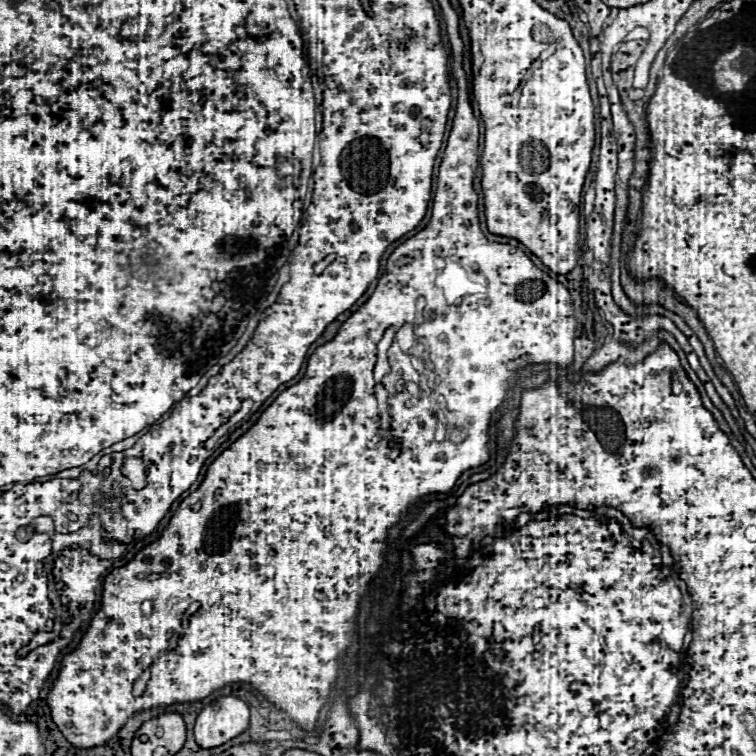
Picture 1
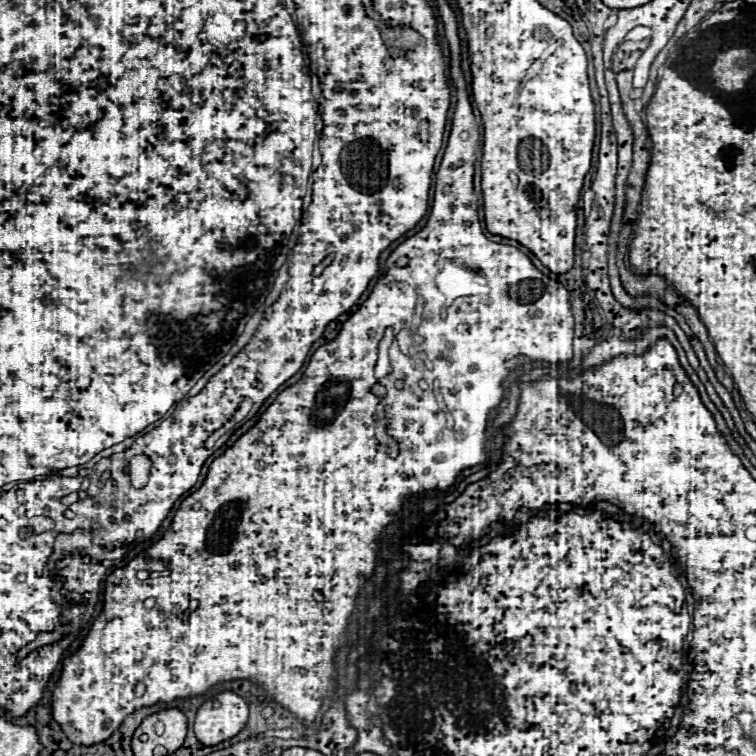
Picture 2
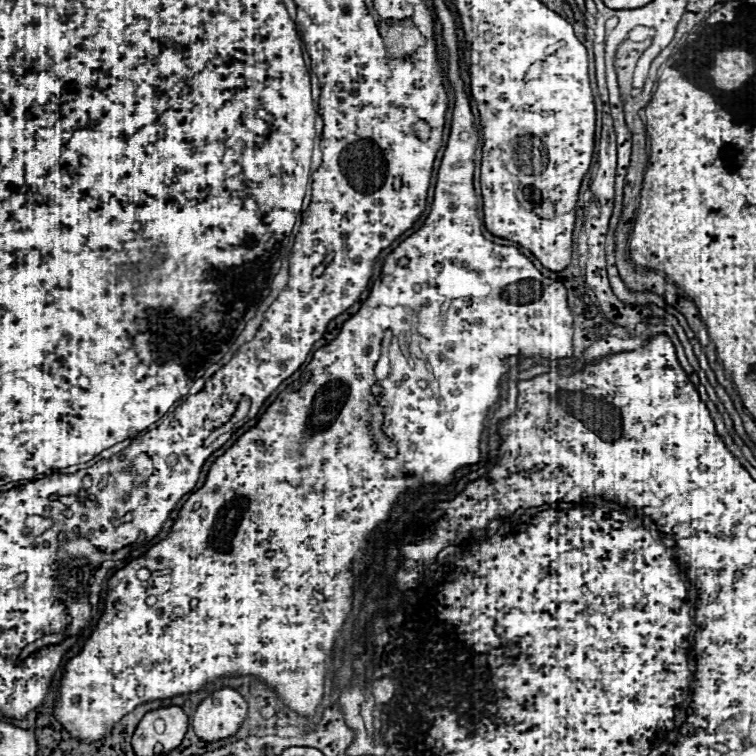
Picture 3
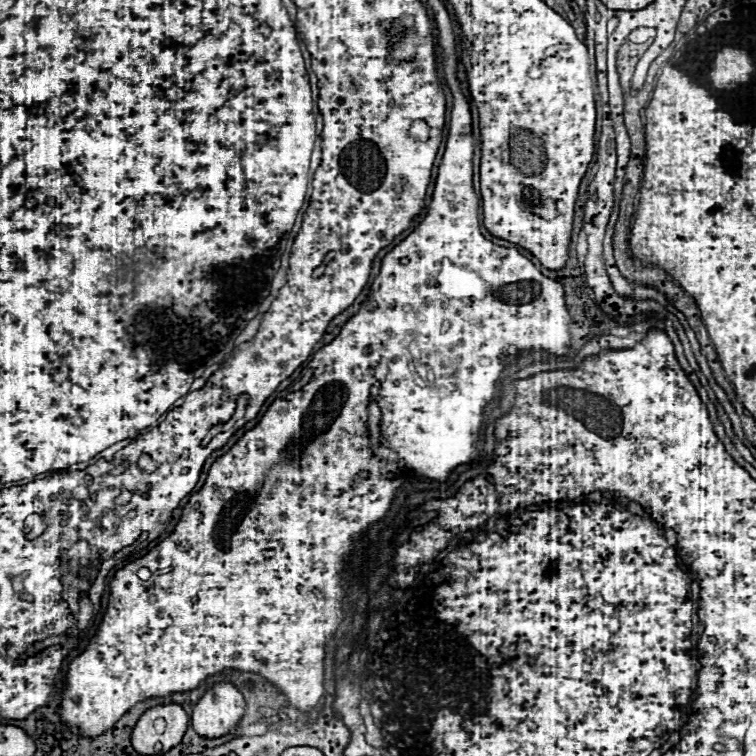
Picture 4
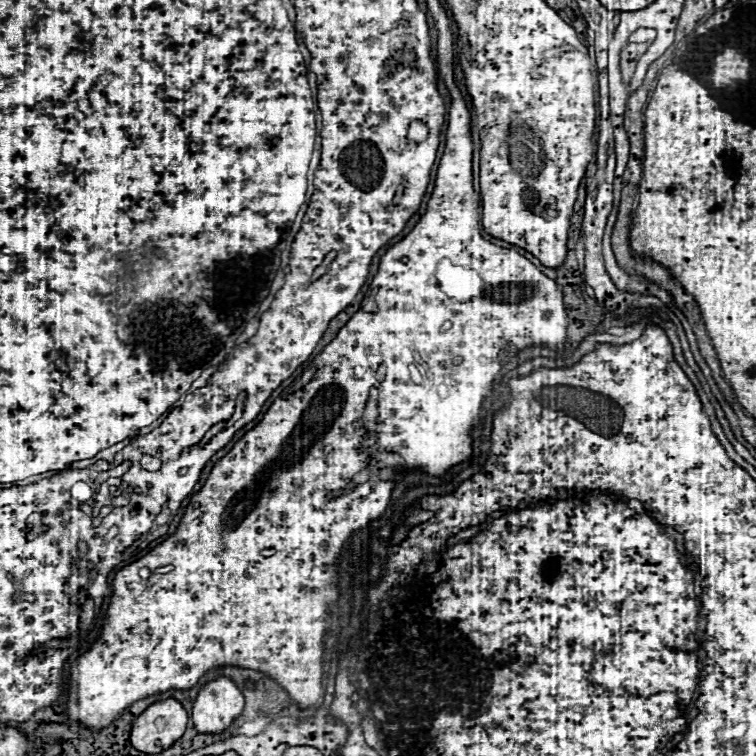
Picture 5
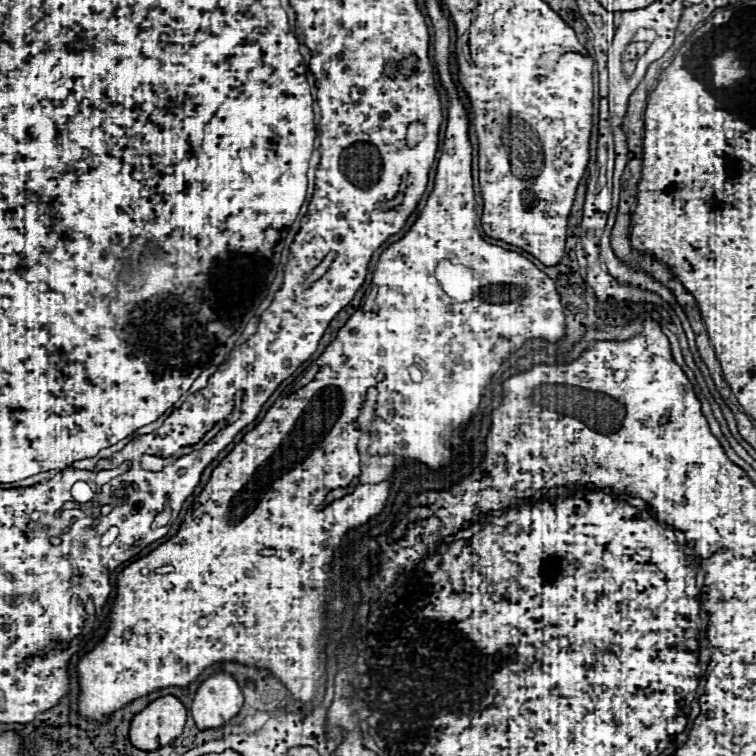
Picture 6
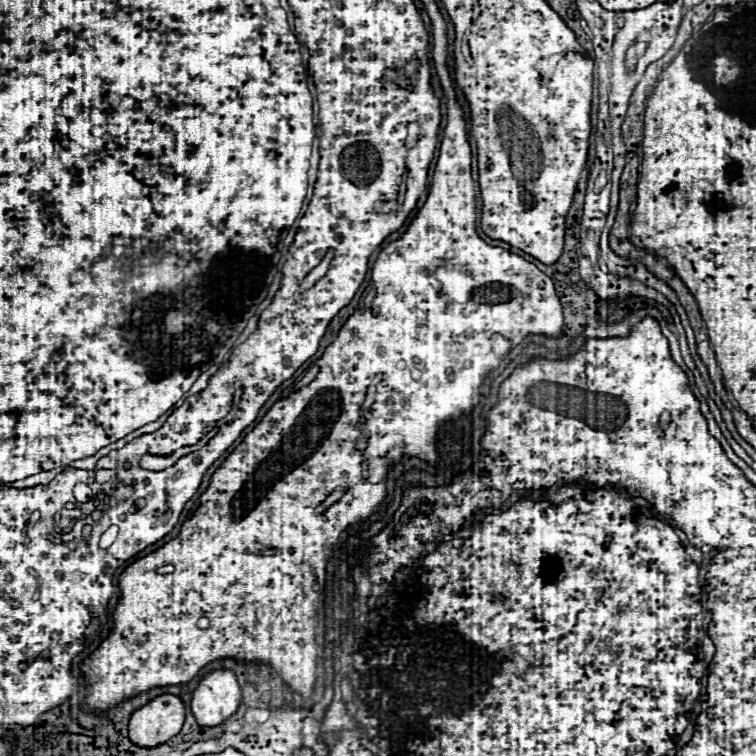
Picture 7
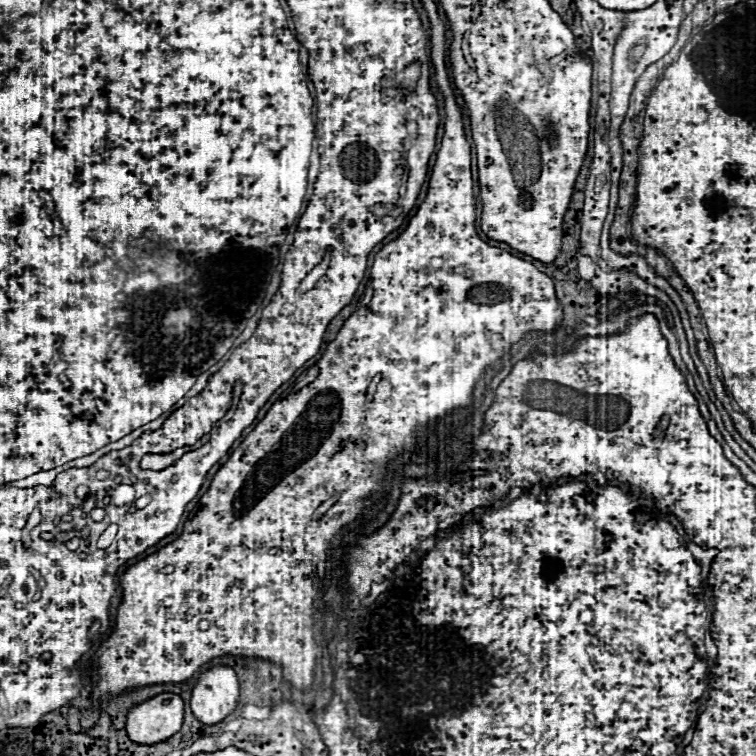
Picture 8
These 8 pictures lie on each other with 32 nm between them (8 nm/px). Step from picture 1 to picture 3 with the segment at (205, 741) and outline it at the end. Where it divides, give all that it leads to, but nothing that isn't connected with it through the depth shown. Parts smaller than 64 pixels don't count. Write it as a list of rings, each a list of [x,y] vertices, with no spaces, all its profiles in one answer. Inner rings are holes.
[[[222,686],[210,692],[196,708],[192,718],[194,732],[206,740],[214,742],[236,734],[246,718],[246,700],[234,688]]]

